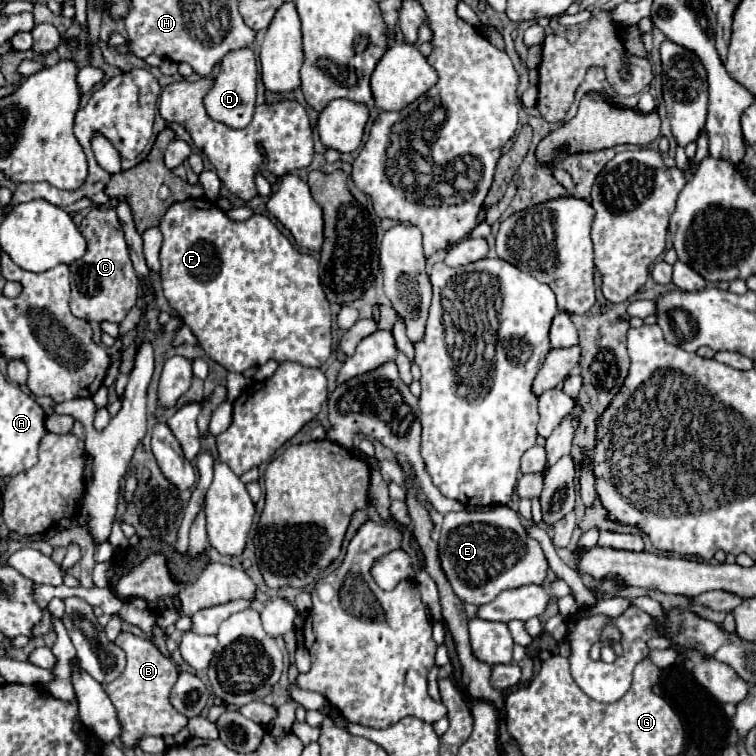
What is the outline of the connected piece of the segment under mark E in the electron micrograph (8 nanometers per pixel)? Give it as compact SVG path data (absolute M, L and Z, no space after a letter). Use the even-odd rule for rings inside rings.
M507 506L447 512L439 536L439 560L457 598L473 606L493 602L503 590L543 584L549 568L541 546L527 536L519 514Z

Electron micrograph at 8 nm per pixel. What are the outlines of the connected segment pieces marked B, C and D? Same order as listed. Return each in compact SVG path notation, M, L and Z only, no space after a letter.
M121 632L117 636L117 646L125 652L127 666L119 678L103 684L103 688L117 710L117 720L121 724L119 740L127 748L135 748L135 746L139 746L139 740L143 736L161 736L163 738L163 736L173 736L181 728L185 728L187 718L181 712L177 712L169 702L171 688L179 676L173 662L165 654L161 654L159 648L155 644L151 644L147 638L141 638L141 636L129 634L129 632Z
M111 198L105 210L91 208L83 218L79 230L87 240L87 252L81 260L73 262L71 268L71 312L87 322L121 322L127 312L139 300L139 278L133 270L129 248L123 238L121 222L117 218L117 200Z
M249 48L233 50L221 60L219 66L221 66L221 70L213 80L215 84L205 94L203 106L205 106L207 114L215 122L221 122L221 124L225 124L225 126L229 126L233 130L241 130L251 122L253 110L255 110L255 84L257 84L255 56L253 56L253 52Z

